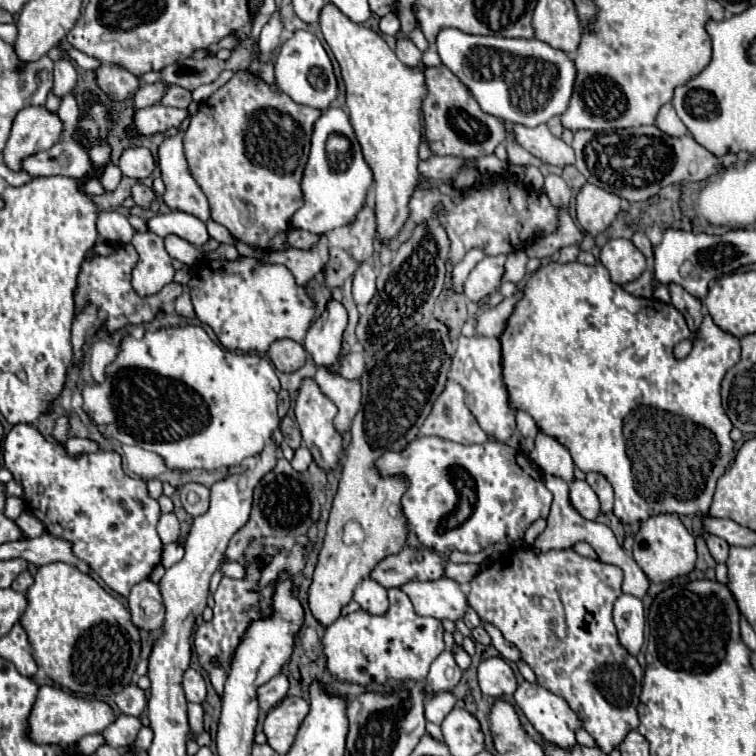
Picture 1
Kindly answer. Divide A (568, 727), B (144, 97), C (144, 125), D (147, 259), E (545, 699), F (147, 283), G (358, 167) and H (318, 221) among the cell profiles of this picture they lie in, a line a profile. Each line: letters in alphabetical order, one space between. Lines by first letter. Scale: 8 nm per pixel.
A E
B
C
D F
G H

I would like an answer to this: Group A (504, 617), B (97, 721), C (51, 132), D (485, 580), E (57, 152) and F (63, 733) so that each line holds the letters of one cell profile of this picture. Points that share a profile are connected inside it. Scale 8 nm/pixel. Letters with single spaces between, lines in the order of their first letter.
A D
B F
C
E

